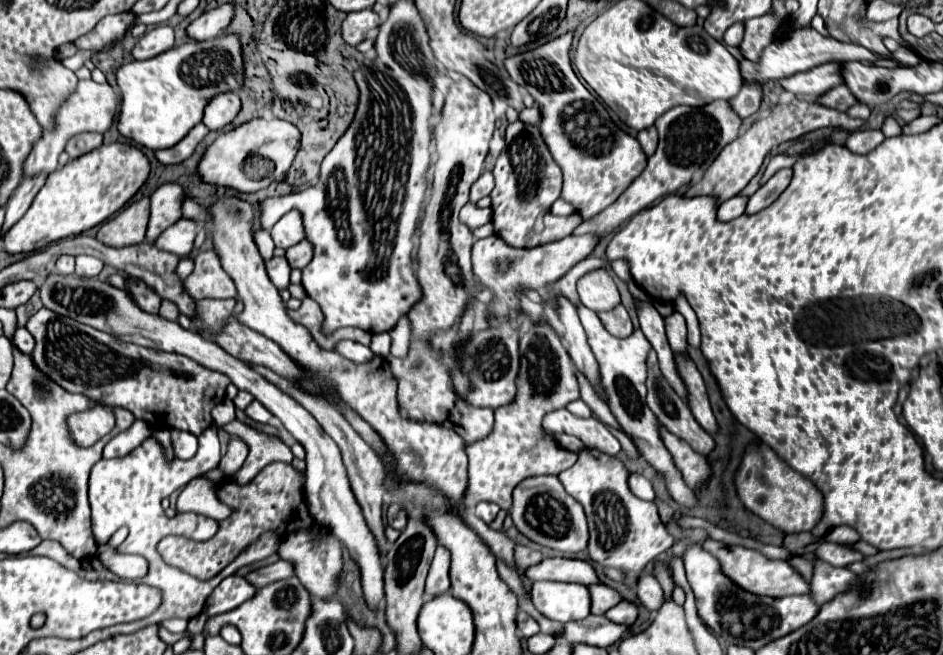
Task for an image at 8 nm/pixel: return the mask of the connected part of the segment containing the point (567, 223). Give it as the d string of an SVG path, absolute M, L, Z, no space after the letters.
M514 121L506 129L506 147L504 153L496 159L494 165L496 187L490 193L492 199L492 225L510 247L530 249L560 241L570 235L582 219L558 219L550 213L550 205L560 197L562 189L562 171L552 159L546 143L536 125L524 125Z

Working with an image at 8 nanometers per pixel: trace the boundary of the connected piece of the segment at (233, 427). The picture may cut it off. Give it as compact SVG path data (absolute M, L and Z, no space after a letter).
M238 419L224 425L222 429L230 435L238 435L242 441L246 441L250 445L250 453L248 453L242 469L236 471L232 477L226 477L226 479L234 479L234 483L246 485L250 479L254 479L254 475L258 475L258 471L262 471L262 467L266 467L270 463L278 463L278 461L290 465L294 459L290 447L286 447L278 437L268 437L264 433L258 433L258 431L250 429L248 425L240 423Z

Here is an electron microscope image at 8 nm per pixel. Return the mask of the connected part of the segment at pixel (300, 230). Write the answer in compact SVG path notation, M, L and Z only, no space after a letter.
M298 211L286 213L270 231L276 247L288 249L304 239L304 225L302 225L302 215Z

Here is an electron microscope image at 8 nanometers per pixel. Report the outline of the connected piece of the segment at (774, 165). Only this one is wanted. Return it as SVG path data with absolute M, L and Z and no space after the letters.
M776 155L776 157L772 157L770 163L768 163L768 167L766 167L766 171L764 171L764 175L762 175L762 179L760 179L760 185L766 183L778 169L782 169L782 167L792 167L792 165L796 163L796 159L798 159L798 157L788 157L788 155Z

